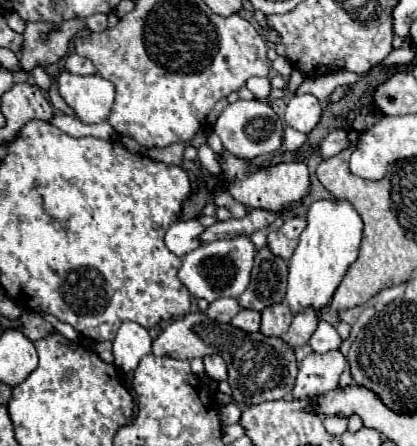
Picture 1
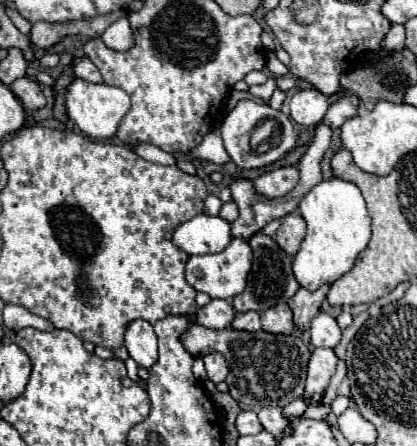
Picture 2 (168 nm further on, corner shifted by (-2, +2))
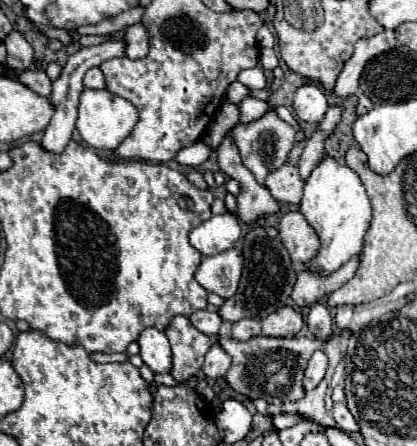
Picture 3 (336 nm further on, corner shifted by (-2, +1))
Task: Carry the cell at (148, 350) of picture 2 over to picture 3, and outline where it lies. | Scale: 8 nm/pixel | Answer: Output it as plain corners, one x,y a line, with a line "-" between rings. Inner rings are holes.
154,327
144,329
138,339
138,345
140,357
154,373
168,373
172,369
172,349
168,337
162,331

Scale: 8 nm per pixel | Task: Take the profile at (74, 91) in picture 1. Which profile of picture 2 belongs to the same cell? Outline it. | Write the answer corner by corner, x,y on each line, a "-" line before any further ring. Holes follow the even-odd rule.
72,78
72,84
68,84
68,92
64,98
66,98
66,110
70,120
74,120
74,124
86,136
96,140
112,138
118,130
118,122
130,110
130,98
122,88
108,86
108,84
94,84
80,78

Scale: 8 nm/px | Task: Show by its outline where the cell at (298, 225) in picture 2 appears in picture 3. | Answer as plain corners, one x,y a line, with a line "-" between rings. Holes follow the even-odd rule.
300,211
286,213
280,219
278,233
292,261
308,263
312,257
316,257
320,249
320,239
316,237
316,231
308,225
308,221

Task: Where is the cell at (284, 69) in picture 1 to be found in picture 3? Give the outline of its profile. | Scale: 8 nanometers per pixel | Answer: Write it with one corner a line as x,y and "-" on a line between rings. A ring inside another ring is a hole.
262,49
260,51
260,65
264,67
264,69
274,69
274,67
278,67
278,57
276,57
276,53
274,53
274,49

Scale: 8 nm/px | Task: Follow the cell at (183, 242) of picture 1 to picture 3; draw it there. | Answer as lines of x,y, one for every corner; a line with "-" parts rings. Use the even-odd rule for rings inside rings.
232,213
214,215
190,231
190,243
204,255
222,253
240,239
240,223

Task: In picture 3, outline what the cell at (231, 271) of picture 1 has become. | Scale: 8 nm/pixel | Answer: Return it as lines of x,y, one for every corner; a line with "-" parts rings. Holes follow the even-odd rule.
228,249
214,257
204,257
196,271
196,279
206,291
228,299
238,289
242,265
244,265
242,251

